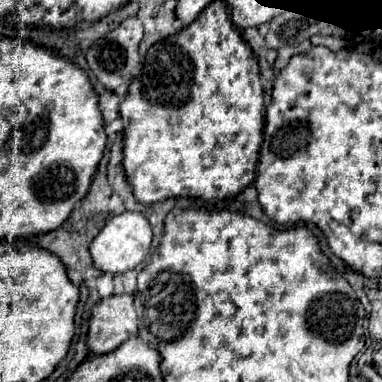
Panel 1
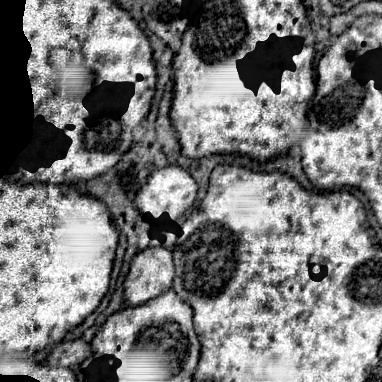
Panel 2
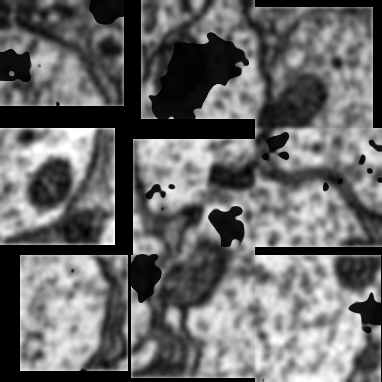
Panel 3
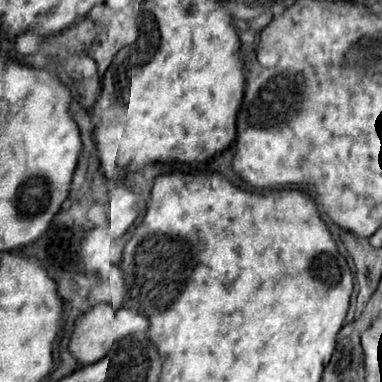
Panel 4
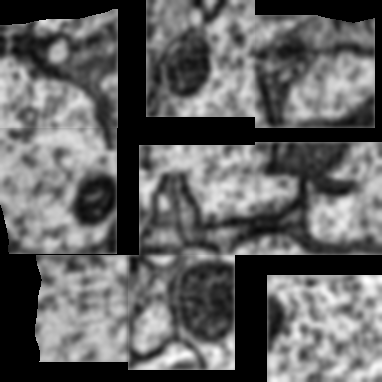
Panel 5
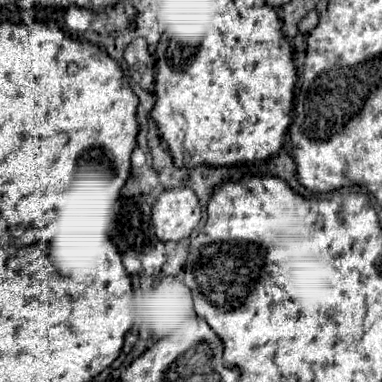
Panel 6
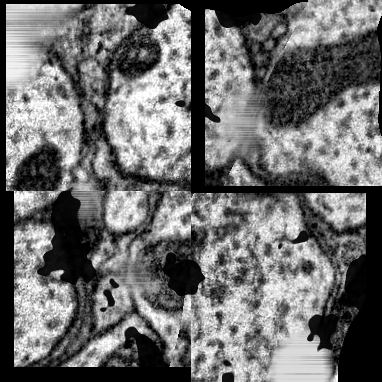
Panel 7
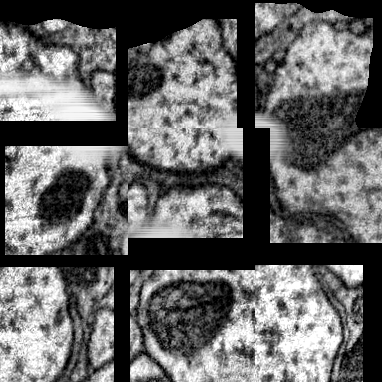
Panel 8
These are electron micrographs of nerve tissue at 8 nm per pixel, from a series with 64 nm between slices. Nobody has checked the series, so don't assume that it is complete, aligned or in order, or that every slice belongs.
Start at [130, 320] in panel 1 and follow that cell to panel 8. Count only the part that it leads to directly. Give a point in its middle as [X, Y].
[109, 337]

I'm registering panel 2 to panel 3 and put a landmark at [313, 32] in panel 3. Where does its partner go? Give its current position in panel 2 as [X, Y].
[370, 33]

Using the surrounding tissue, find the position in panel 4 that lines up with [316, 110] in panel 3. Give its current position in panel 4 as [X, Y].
[290, 108]

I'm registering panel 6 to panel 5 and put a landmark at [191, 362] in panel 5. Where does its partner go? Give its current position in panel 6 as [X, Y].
[207, 340]

